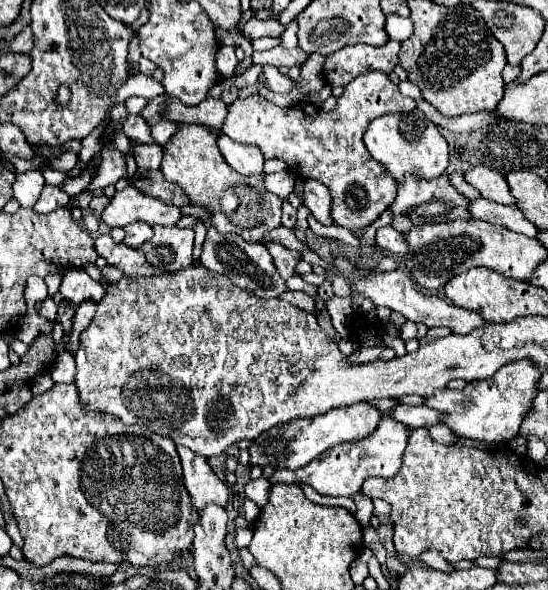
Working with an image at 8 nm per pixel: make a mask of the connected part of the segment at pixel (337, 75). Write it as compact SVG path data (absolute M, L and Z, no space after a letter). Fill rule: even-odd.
M390 40L380 48L372 48L366 44L356 44L342 48L340 52L328 54L326 62L322 66L322 80L330 88L344 88L352 78L360 76L362 72L380 70L384 74L390 74L394 66L398 64L398 50L400 42Z

